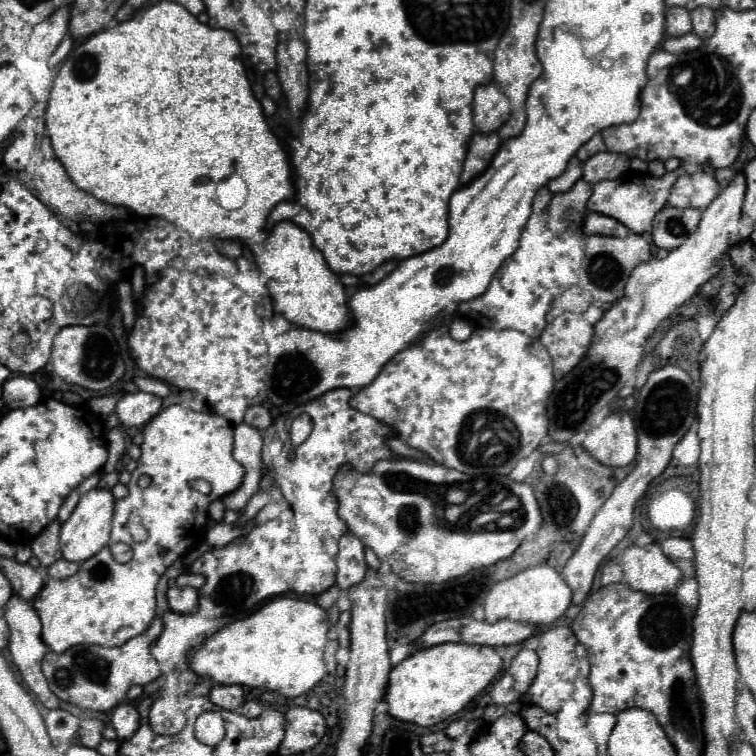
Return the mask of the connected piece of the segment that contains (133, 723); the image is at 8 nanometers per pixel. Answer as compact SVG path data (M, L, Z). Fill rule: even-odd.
M123 702L119 704L115 710L113 710L113 718L111 718L111 724L117 732L117 738L119 740L125 740L125 738L131 738L139 726L139 714L135 710L135 704L133 702Z

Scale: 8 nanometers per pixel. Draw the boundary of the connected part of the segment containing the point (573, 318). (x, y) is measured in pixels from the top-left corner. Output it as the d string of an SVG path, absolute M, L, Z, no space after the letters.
M589 306L581 314L563 312L547 324L539 340L553 358L557 380L561 380L585 358L593 340L595 324L601 320L603 312L605 310L599 306Z

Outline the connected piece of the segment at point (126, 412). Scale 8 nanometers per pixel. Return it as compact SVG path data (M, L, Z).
M147 392L125 394L117 404L117 416L123 426L141 426L149 422L159 410L161 398Z

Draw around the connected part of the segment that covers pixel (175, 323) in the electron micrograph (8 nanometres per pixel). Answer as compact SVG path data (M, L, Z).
M165 270L157 286L145 288L143 314L137 316L133 330L127 334L131 354L137 366L171 386L195 390L207 398L213 412L221 414L233 424L243 422L249 406L263 404L267 400L265 386L265 366L267 366L267 346L259 338L261 318L257 316L255 300L247 298L233 282L221 274L197 276L179 270Z

